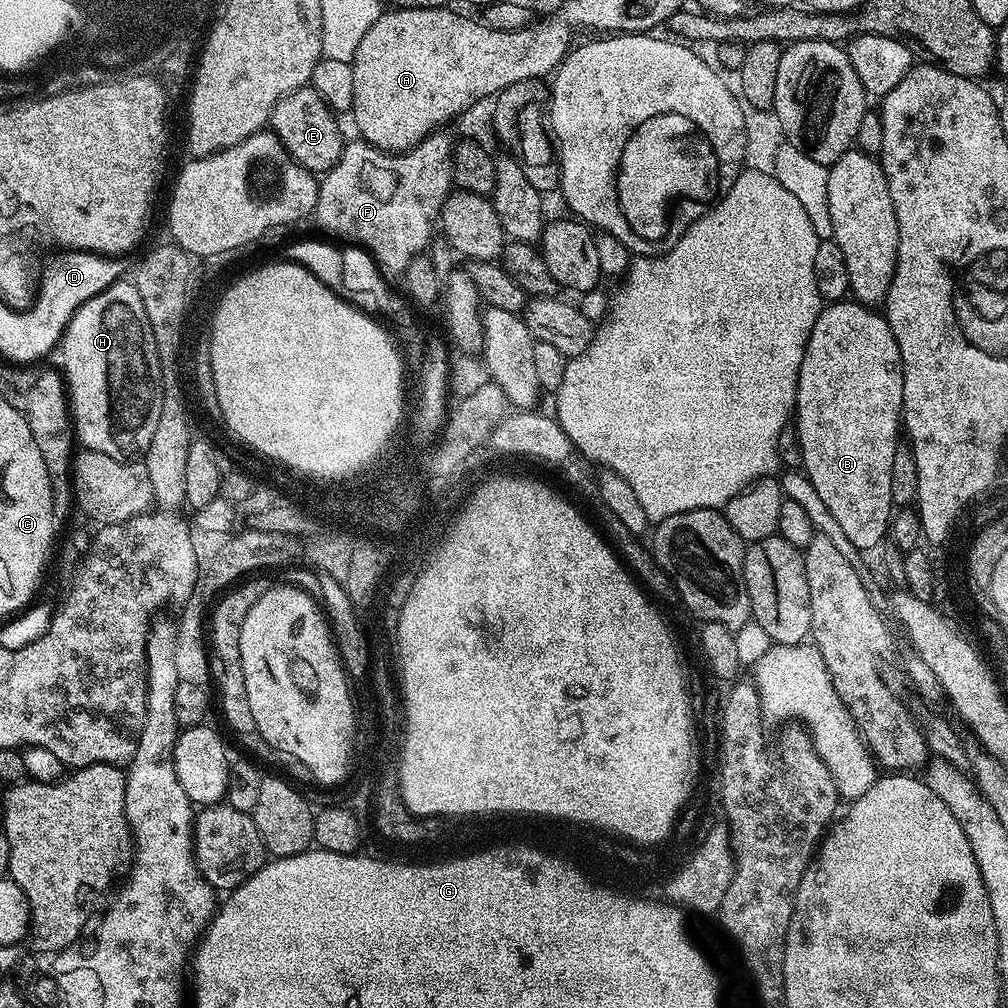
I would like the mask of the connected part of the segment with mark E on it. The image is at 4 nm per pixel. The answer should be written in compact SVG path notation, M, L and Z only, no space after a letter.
M305 86L277 102L272 111L270 128L292 159L313 174L323 174L336 165L346 143L346 136L340 133L340 124L336 120L339 120L337 113L329 108L315 88Z

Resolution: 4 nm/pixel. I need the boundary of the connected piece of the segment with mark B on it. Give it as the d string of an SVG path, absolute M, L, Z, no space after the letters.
M852 298L828 302L810 330L806 354L798 370L794 423L800 439L802 472L808 475L818 499L832 515L840 532L856 548L869 550L886 540L894 515L890 494L890 470L902 440L904 367L898 342L887 319L869 305Z

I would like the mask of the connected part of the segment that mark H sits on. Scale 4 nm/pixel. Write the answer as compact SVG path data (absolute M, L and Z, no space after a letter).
M117 282L109 285L96 296L90 297L88 301L80 306L70 318L64 328L63 336L59 340L58 353L60 360L64 363L62 375L66 381L66 391L70 401L70 415L74 425L74 436L81 445L90 450L98 450L98 454L110 454L110 458L119 460L131 457L131 452L146 450L150 446L150 438L154 438L154 430L158 430L158 418L163 414L163 382L160 380L159 352L156 349L155 334L152 332L151 324L147 320L147 310L143 305L142 298L132 282Z

